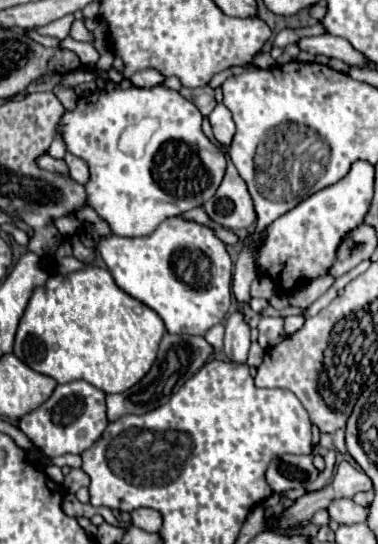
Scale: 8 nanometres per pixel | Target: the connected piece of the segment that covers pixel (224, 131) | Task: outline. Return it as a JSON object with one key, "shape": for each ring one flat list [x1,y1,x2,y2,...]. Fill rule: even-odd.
{"shape":[[218,104,214,108,214,112,208,116,208,120,212,124,212,132,214,132,216,142,222,146,228,146,234,136,234,120,232,120,230,110,224,104]]}

